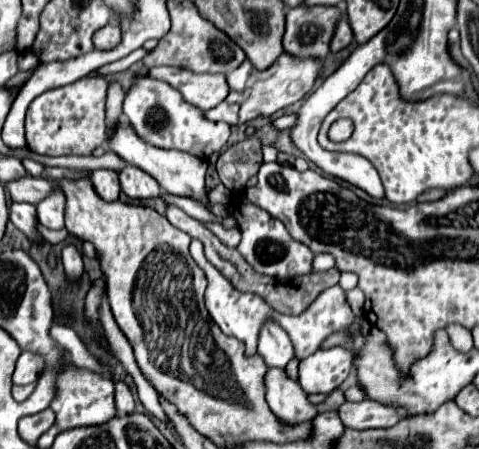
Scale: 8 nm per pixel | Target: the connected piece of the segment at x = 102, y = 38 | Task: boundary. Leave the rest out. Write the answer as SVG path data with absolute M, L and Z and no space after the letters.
M104 25L104 29L98 29L92 37L92 43L96 49L112 49L120 43L120 29L118 25Z

